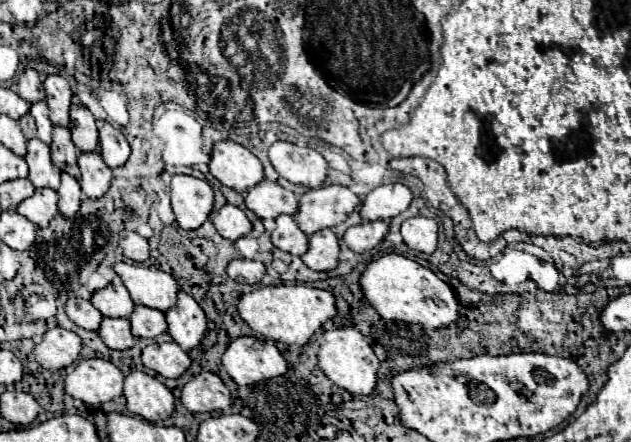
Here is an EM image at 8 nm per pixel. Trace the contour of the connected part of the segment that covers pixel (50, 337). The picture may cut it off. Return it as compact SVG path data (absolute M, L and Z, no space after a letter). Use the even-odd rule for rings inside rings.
M55 326L43 334L39 344L35 344L33 356L43 368L59 370L71 366L79 358L79 350L81 338L75 332Z

